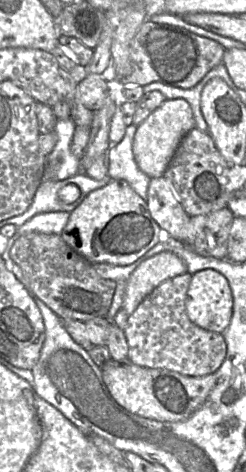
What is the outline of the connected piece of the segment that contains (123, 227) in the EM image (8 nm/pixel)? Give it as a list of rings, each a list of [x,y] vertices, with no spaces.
[[[111,179],[108,184],[90,192],[70,213],[61,233],[63,240],[91,263],[109,263],[118,266],[130,265],[160,241],[167,240],[162,229],[152,218],[147,203],[125,180]]]

